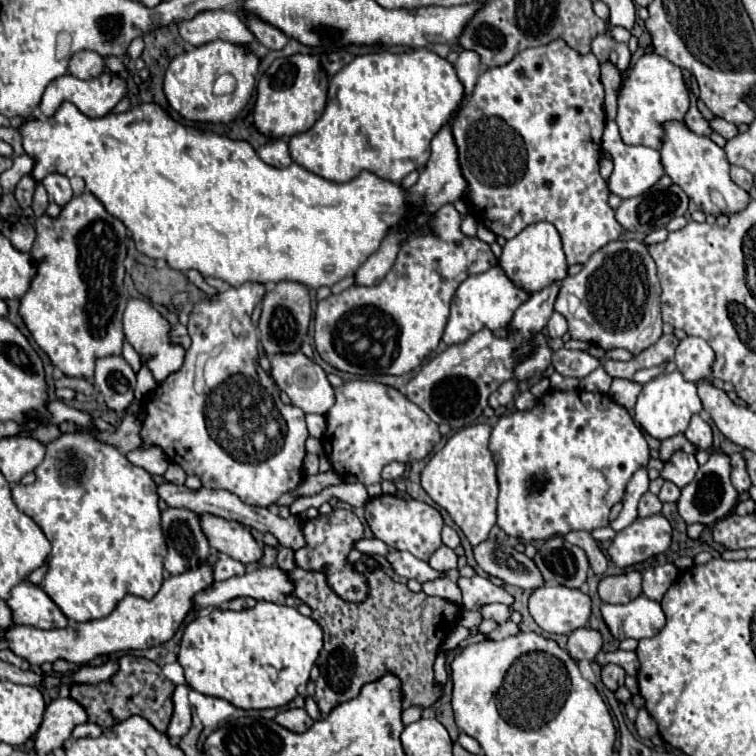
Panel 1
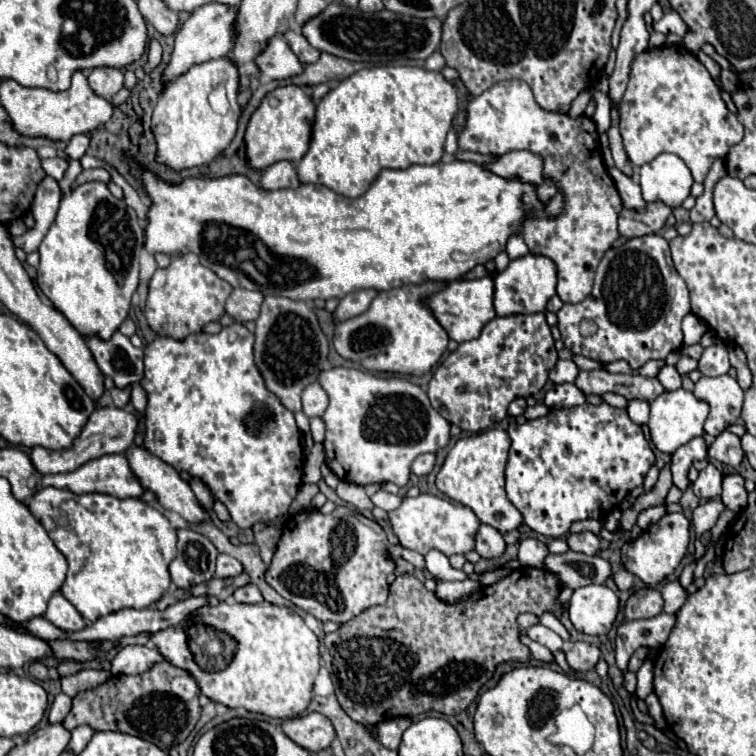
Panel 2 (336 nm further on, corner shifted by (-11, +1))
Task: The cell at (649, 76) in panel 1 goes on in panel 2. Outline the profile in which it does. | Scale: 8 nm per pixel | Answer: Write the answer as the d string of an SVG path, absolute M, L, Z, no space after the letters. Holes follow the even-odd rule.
M666 44L654 50L644 50L632 60L630 82L620 108L620 134L624 138L626 154L636 168L648 164L662 152L672 152L686 162L696 182L704 182L714 160L724 158L730 146L742 140L742 124L728 110L704 64L682 44Z

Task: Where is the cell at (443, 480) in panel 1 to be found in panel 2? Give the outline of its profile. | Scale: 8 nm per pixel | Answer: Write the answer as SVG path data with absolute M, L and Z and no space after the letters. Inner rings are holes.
M490 428L474 436L460 438L448 452L444 466L436 476L436 486L442 494L474 510L474 514L488 526L506 534L522 524L522 514L506 498L504 468L508 462L510 436L502 428Z

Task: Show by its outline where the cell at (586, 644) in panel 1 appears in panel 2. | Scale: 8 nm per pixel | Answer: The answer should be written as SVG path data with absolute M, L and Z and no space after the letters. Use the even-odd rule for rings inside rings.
M574 642L572 648L566 652L566 662L570 664L570 668L574 668L578 672L592 670L596 666L598 658L600 658L600 650L586 642Z

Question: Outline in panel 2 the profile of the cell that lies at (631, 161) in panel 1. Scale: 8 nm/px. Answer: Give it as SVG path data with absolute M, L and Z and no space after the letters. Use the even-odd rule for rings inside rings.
M660 154L640 168L640 186L646 202L664 202L670 208L680 206L688 196L694 178L676 154Z

